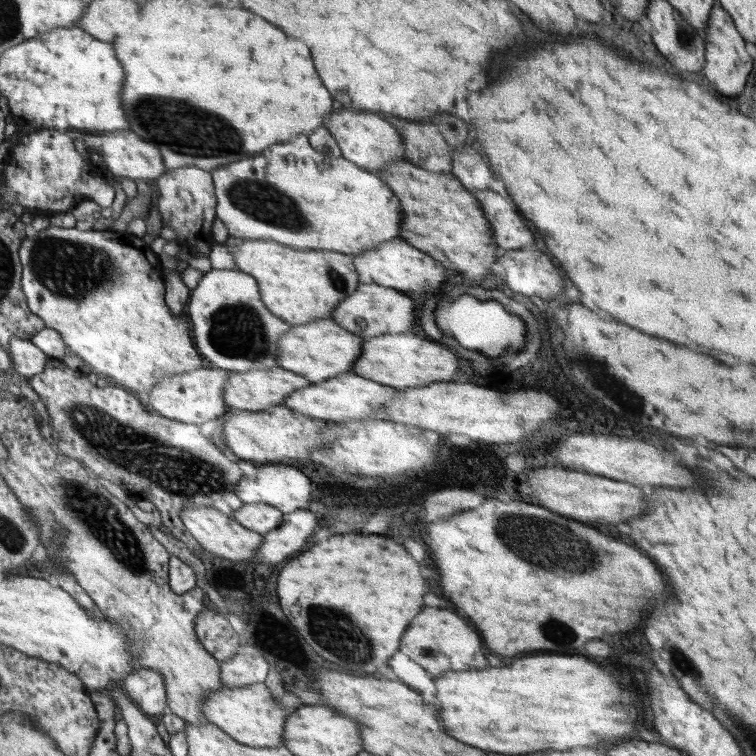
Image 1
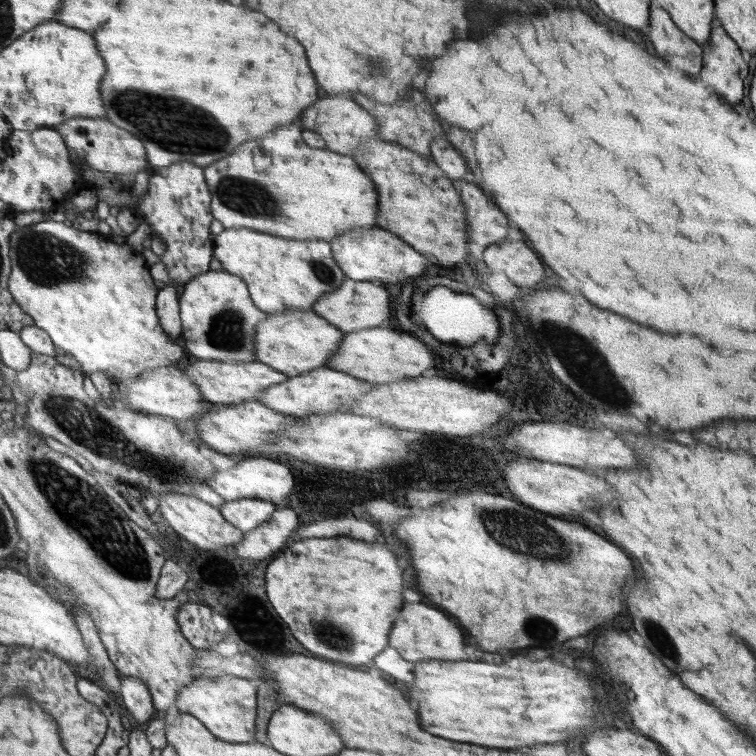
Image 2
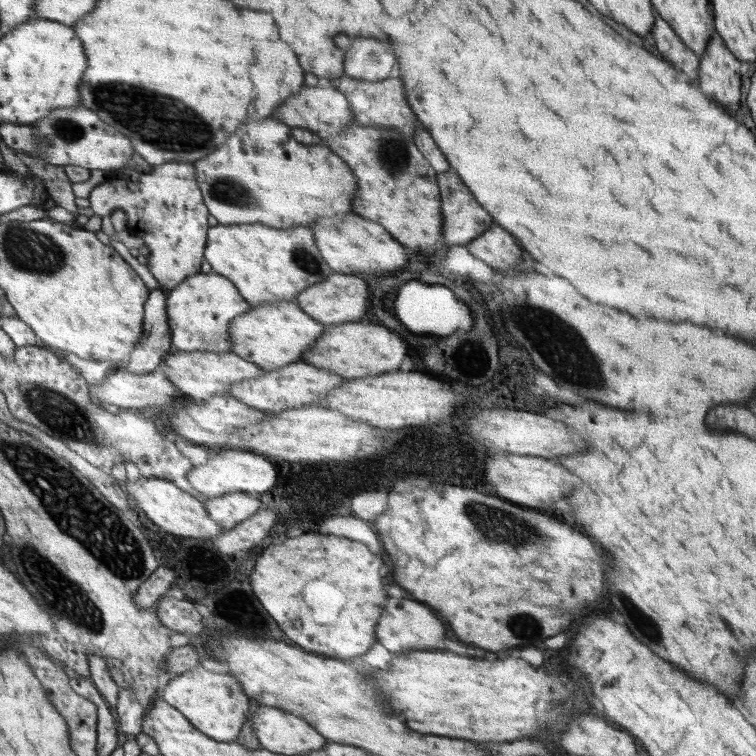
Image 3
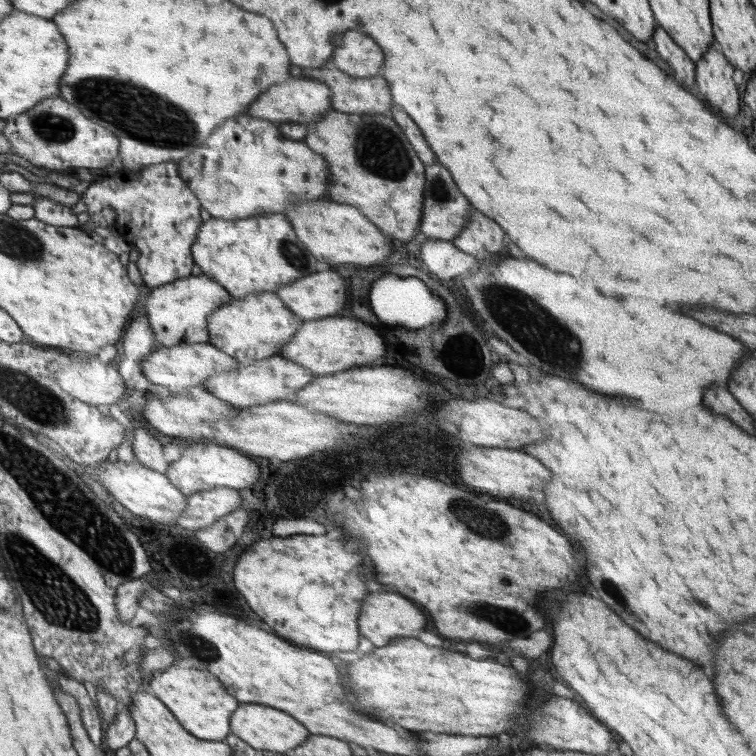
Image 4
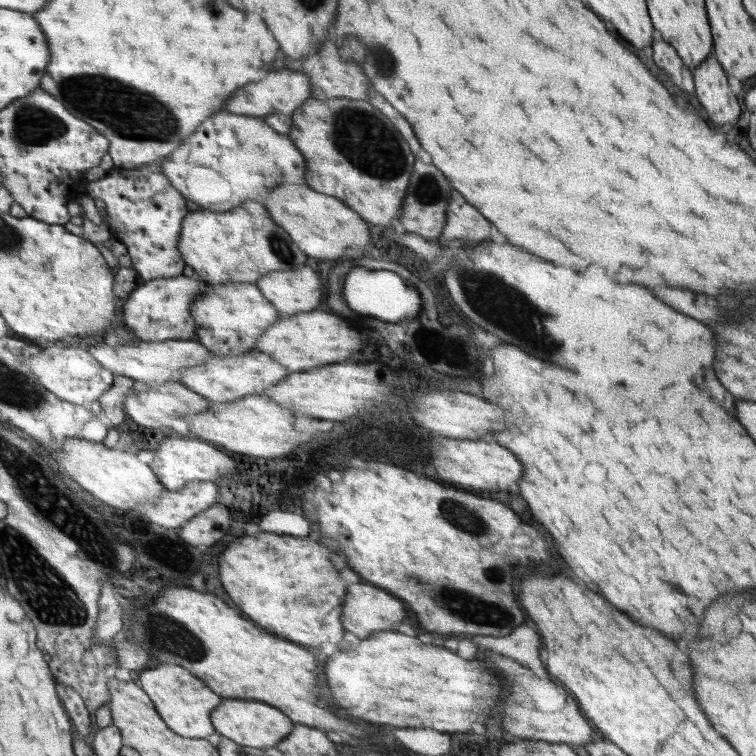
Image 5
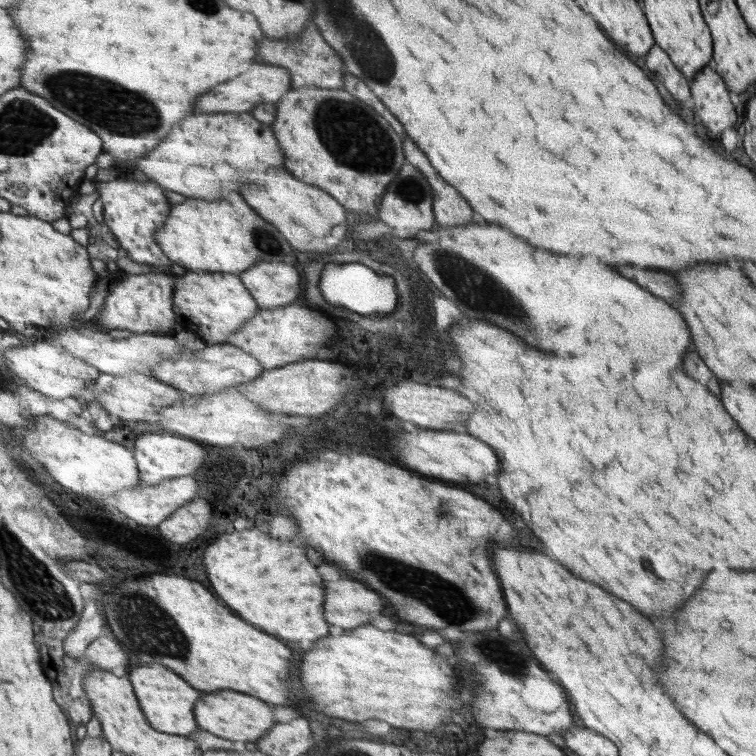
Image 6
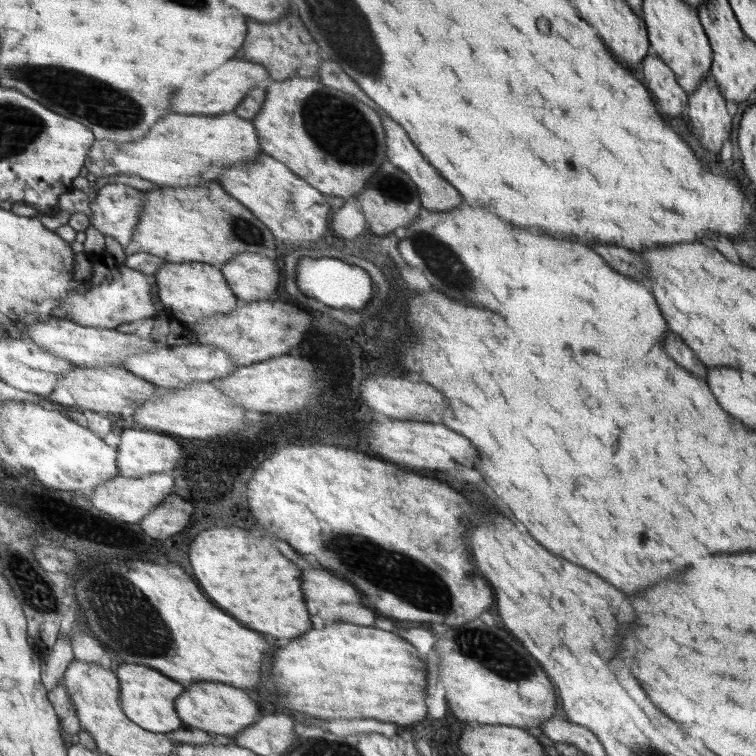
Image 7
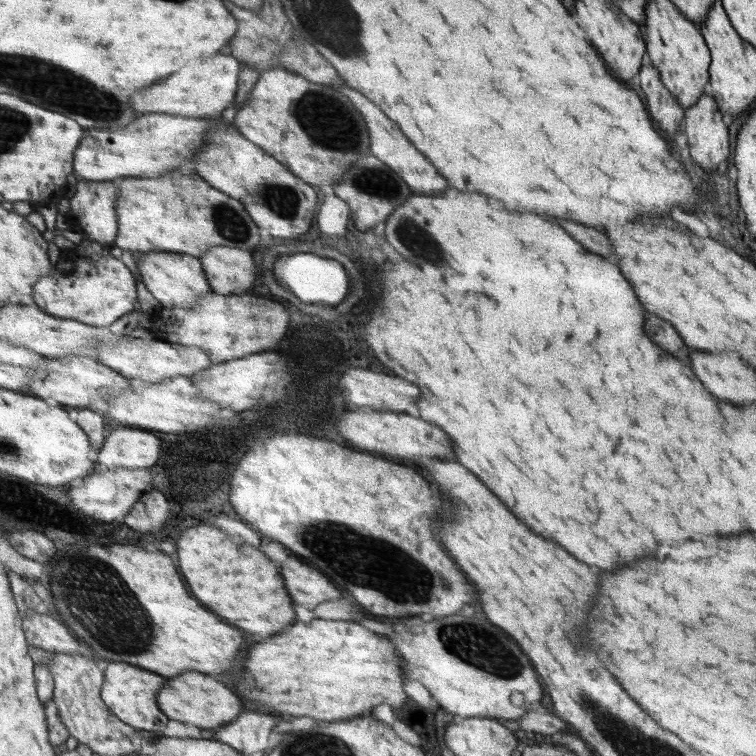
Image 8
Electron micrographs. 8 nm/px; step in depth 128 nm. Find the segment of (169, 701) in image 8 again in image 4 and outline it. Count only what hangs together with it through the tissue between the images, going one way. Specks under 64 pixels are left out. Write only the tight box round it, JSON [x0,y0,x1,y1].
[230,703,312,753]

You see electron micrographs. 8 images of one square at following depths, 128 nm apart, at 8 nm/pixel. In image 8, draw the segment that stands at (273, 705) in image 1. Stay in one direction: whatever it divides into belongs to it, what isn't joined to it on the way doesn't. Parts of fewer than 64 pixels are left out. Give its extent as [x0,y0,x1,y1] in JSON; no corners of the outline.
[102,661,169,733]

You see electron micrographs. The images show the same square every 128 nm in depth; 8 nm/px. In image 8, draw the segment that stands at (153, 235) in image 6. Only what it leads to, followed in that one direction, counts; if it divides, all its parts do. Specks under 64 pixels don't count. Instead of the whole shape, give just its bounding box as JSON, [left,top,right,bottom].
[66,180,120,246]

